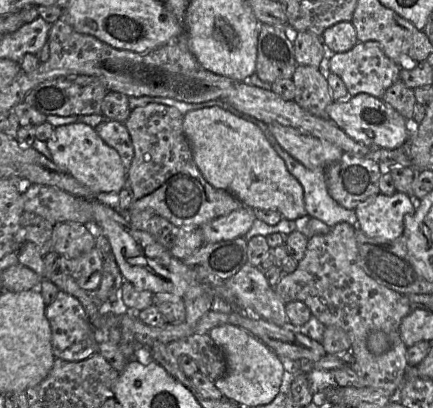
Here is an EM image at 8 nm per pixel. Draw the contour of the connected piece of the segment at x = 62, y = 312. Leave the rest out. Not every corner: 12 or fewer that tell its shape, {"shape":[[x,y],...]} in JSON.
{"shape":[[59,291],[46,306],[56,358],[97,353],[100,333],[77,298]]}

